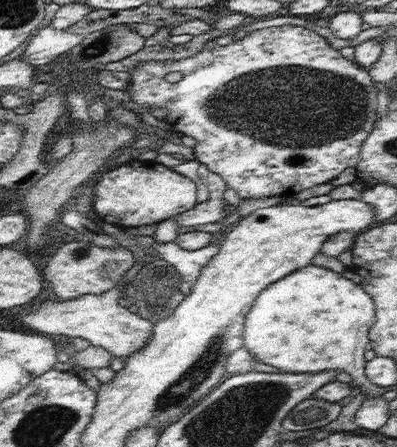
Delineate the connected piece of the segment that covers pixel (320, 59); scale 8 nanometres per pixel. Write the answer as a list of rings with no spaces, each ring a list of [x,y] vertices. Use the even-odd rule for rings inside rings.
[[[296,25],[272,26],[249,32],[239,40],[226,39],[214,48],[204,47],[198,53],[180,60],[148,60],[138,63],[131,72],[132,84],[127,88],[127,93],[132,102],[141,104],[144,108],[164,108],[165,120],[172,124],[178,131],[192,136],[196,140],[194,147],[195,159],[205,164],[212,172],[220,175],[227,188],[238,192],[241,199],[266,198],[266,196],[295,195],[306,188],[312,188],[317,184],[324,184],[336,178],[346,168],[357,165],[360,158],[360,149],[366,137],[370,134],[374,123],[378,119],[376,96],[378,89],[371,80],[368,70],[360,67],[355,61],[342,56],[339,50],[332,48],[324,37],[318,35],[310,28]],[[171,72],[180,72],[180,82],[168,82],[166,75]]]

